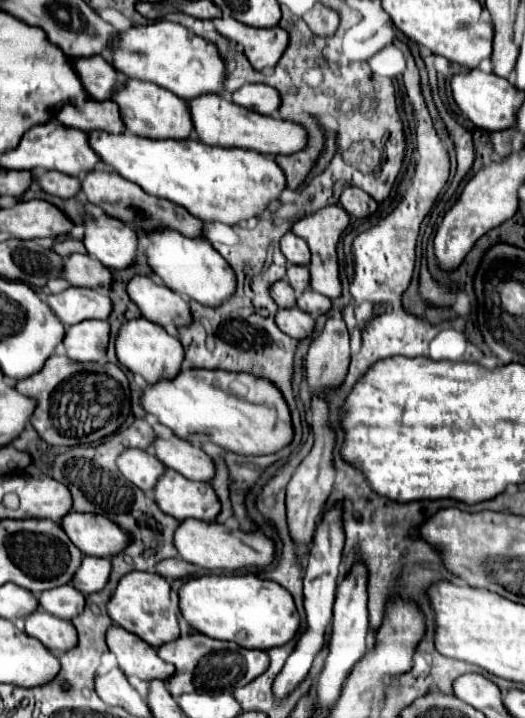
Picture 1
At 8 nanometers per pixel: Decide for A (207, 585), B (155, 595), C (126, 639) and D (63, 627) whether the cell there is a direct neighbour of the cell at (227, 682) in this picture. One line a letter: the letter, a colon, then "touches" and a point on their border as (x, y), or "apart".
A: touches (232, 641)
B: touches (170, 640)
C: touches (166, 662)
D: apart

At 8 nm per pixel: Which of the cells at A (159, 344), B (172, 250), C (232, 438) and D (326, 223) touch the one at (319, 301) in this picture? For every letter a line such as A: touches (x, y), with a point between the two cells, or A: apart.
A: apart
B: apart
C: apart
D: touches (321, 293)

